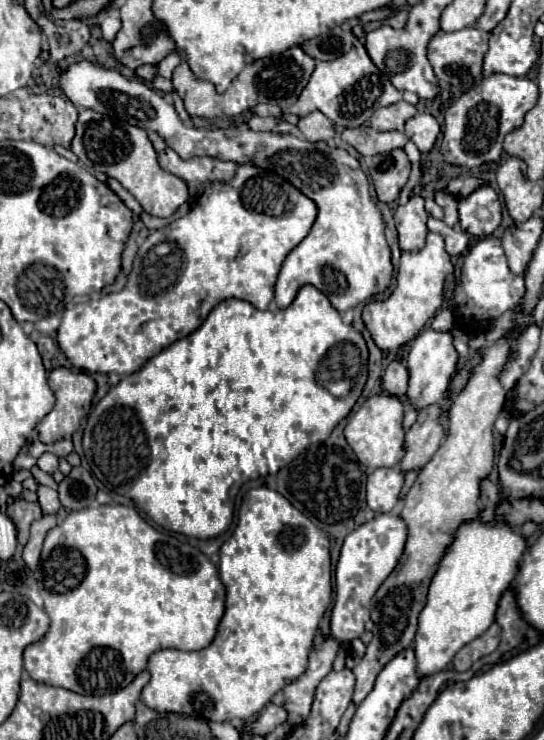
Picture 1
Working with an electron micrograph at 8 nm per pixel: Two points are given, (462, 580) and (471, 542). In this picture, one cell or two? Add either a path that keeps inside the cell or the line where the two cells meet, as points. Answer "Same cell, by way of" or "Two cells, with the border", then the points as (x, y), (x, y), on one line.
Same cell, by way of (474, 561)

